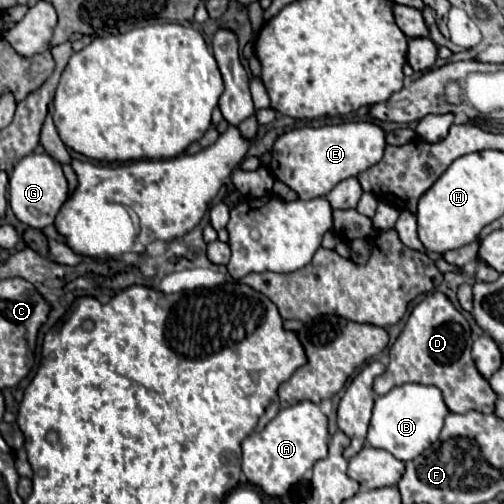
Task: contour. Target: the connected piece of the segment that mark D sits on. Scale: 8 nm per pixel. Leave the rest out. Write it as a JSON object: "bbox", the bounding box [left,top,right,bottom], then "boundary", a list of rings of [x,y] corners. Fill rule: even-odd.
{"bbox":[376,293,496,415],"boundary":[[[428,293],[410,313],[404,331],[390,349],[390,365],[384,375],[376,377],[376,395],[386,395],[392,387],[404,383],[424,383],[436,385],[444,393],[446,407],[452,413],[464,415],[468,411],[492,413],[496,393],[484,377],[480,377],[474,361],[470,357],[470,325],[464,315],[450,303],[450,299],[440,293]]]}

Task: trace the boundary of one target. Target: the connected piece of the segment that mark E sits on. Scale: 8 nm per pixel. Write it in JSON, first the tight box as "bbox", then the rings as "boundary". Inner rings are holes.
{"bbox":[270,123,386,199],"boundary":[[[342,123],[342,125],[326,125],[326,127],[300,127],[292,129],[288,133],[282,133],[272,149],[272,161],[270,161],[270,171],[274,179],[286,183],[290,189],[294,189],[300,199],[314,199],[314,197],[324,197],[332,187],[336,187],[340,181],[348,177],[360,175],[364,169],[376,165],[380,157],[384,155],[386,147],[386,133],[382,127],[376,123]]]}

